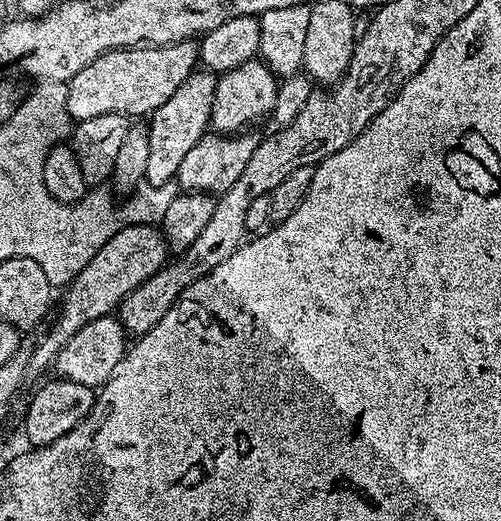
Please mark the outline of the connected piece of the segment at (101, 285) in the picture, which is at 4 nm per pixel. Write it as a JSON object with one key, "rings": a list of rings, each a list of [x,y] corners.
{"rings":[[[157,225],[121,226],[114,238],[110,238],[110,242],[106,242],[106,246],[102,246],[102,250],[98,250],[98,254],[94,254],[94,258],[90,258],[90,262],[86,262],[86,266],[82,266],[82,270],[78,270],[76,277],[63,289],[64,301],[60,304],[60,313],[52,329],[40,341],[35,341],[32,356],[28,359],[27,375],[36,376],[47,364],[49,367],[55,361],[58,350],[78,330],[82,330],[82,326],[109,315],[120,301],[125,300],[135,288],[142,286],[142,282],[149,280],[169,259],[168,240]]]}

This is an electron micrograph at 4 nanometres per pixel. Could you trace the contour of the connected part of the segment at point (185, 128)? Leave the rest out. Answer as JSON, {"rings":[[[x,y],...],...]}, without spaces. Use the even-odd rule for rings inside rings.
{"rings":[[[207,70],[193,71],[192,75],[151,113],[148,133],[150,134],[150,159],[146,162],[147,183],[164,184],[175,177],[182,166],[182,158],[209,131],[214,106],[214,90],[217,73]]]}

